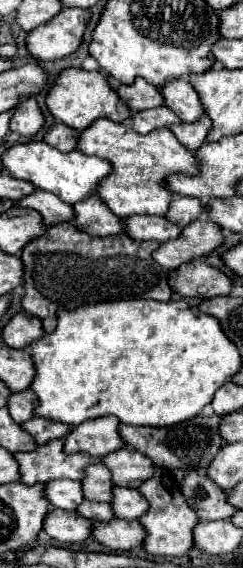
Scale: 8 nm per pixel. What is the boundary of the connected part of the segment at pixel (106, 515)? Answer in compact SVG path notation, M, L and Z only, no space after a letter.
M83 501L81 507L77 507L77 513L89 521L109 521L113 519L113 511L109 503L95 503L95 501Z

